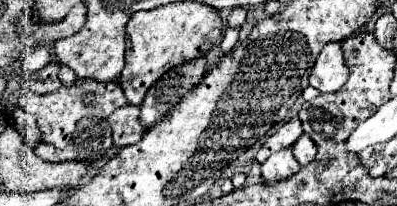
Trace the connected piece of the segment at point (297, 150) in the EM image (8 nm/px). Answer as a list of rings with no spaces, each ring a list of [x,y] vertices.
[[[303,134],[303,136],[295,142],[295,146],[293,146],[291,150],[293,150],[293,156],[297,158],[297,162],[299,162],[301,166],[313,162],[313,160],[315,160],[315,154],[317,154],[317,146],[315,146],[315,142],[313,142],[307,134]]]

